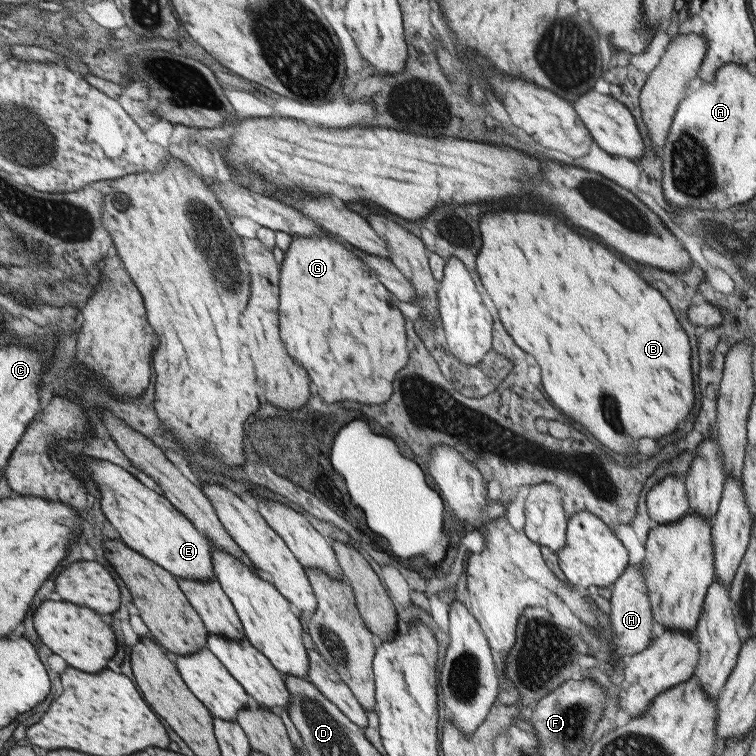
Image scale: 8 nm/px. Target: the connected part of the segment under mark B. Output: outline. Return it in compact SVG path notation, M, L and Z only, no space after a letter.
M497 210L483 214L479 220L479 232L481 232L481 250L475 256L475 266L480 280L483 280L483 288L487 288L487 294L495 304L499 304L499 322L507 330L507 334L513 338L513 342L527 354L531 354L537 360L537 366L541 368L541 384L545 390L545 397L551 398L552 406L557 406L563 414L569 414L575 422L583 424L603 446L611 448L617 454L633 454L635 444L639 438L659 438L677 428L681 420L685 420L687 412L693 406L693 376L689 366L689 342L687 335L677 324L669 304L665 298L649 288L625 262L621 262L613 252L609 252L605 246L597 244L591 238L585 238L571 230L563 220L543 214L543 212L531 212L531 210Z

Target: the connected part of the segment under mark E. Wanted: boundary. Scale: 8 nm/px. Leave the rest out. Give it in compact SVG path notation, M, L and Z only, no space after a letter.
M84 456L78 458L78 466L91 474L102 496L103 513L127 546L154 560L177 578L199 582L215 580L209 540L164 494L157 494L144 482L139 482L131 470L108 460Z

